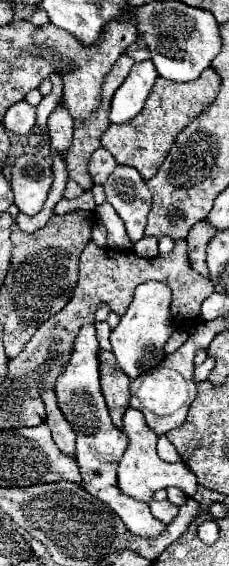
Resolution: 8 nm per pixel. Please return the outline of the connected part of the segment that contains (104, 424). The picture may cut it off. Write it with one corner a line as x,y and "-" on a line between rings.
94,324
82,326
80,334
74,342
72,358
66,364
64,374
58,378
56,390
54,390
58,396
60,410
64,412
66,420
76,430
76,460
80,462
80,472
84,478
82,488
86,492
90,492
92,496
96,496
98,500
102,500
104,504
108,504
122,518
122,522
126,524
126,528
134,536
156,538
166,530
166,524
152,516
146,502
136,502
134,498
122,496
118,490
116,468
118,468
118,462
120,462
126,446
128,446
128,436
124,434
124,430
118,430
112,424
104,396
100,392
100,374
98,374
98,362
96,362
98,348
100,346
96,342

